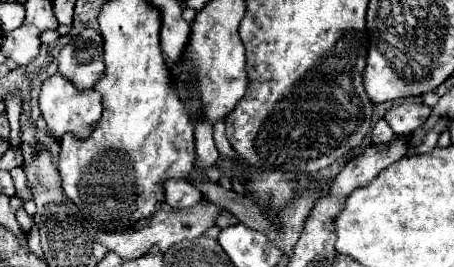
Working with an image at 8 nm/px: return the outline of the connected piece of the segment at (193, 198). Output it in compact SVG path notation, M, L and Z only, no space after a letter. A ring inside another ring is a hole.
M168 179L168 183L164 183L164 189L166 189L166 203L170 207L188 209L202 201L202 191L188 179Z

